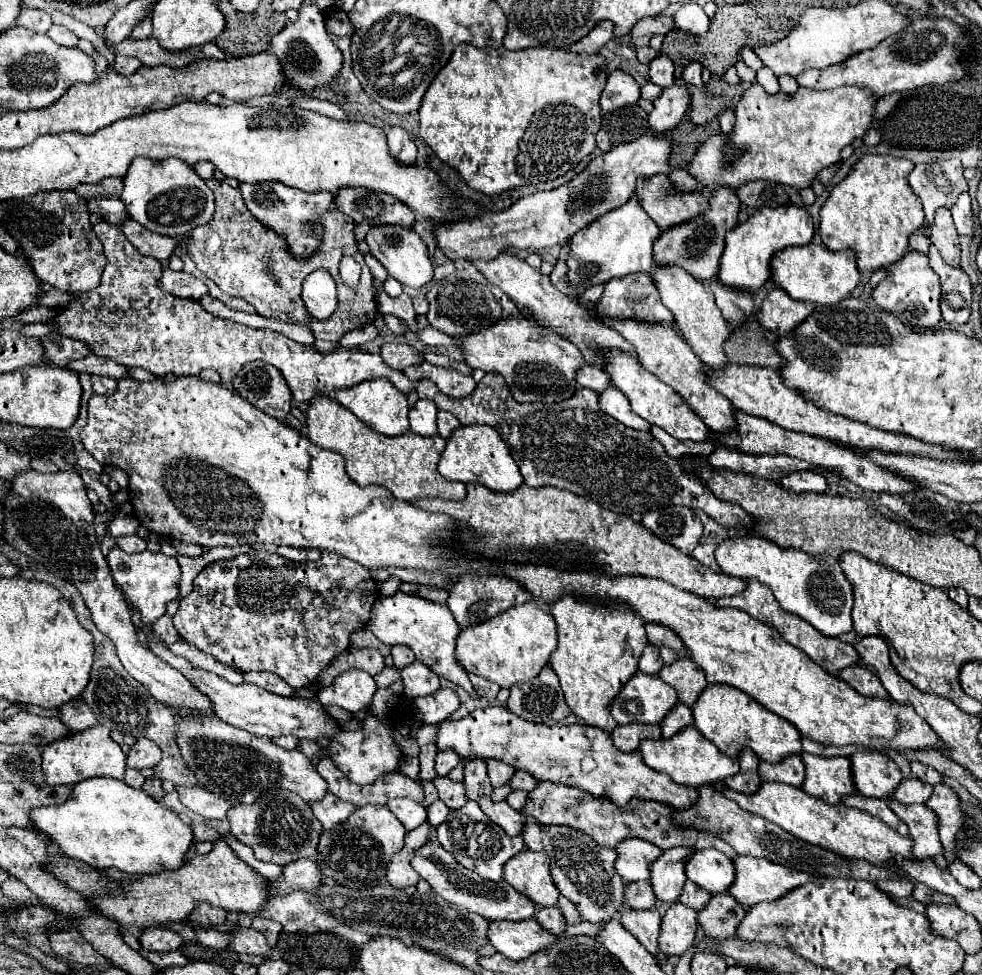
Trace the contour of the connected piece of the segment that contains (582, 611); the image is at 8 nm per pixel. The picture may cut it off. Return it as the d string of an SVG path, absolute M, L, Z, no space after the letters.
M559 597L549 611L557 623L559 647L551 653L551 667L557 673L565 701L587 725L605 731L615 729L609 703L621 687L635 675L639 657L647 645L643 619L635 617L627 605L603 605L603 601L579 601L579 597Z

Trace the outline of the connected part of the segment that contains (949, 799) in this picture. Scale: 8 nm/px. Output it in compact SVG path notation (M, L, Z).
M939 783L933 787L933 793L927 801L927 807L937 815L939 819L939 837L943 841L943 849L947 849L945 859L951 865L951 861L955 861L953 855L953 843L959 829L963 827L963 813L959 811L959 795L945 783Z

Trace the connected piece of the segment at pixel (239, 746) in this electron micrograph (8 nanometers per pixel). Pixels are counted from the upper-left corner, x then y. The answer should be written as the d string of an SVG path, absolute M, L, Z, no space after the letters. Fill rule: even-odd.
M207 713L187 717L175 715L175 719L175 741L179 741L179 751L187 765L191 765L199 785L213 795L227 799L231 805L253 803L259 793L271 787L293 791L305 801L319 801L327 793L327 783L319 777L311 759L307 759L299 749L281 749L267 737L227 725L219 717Z

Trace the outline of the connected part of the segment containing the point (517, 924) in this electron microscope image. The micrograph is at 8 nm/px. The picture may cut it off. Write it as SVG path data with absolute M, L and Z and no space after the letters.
M535 919L523 921L493 921L489 927L491 945L509 959L527 959L553 945L559 937L547 933Z

